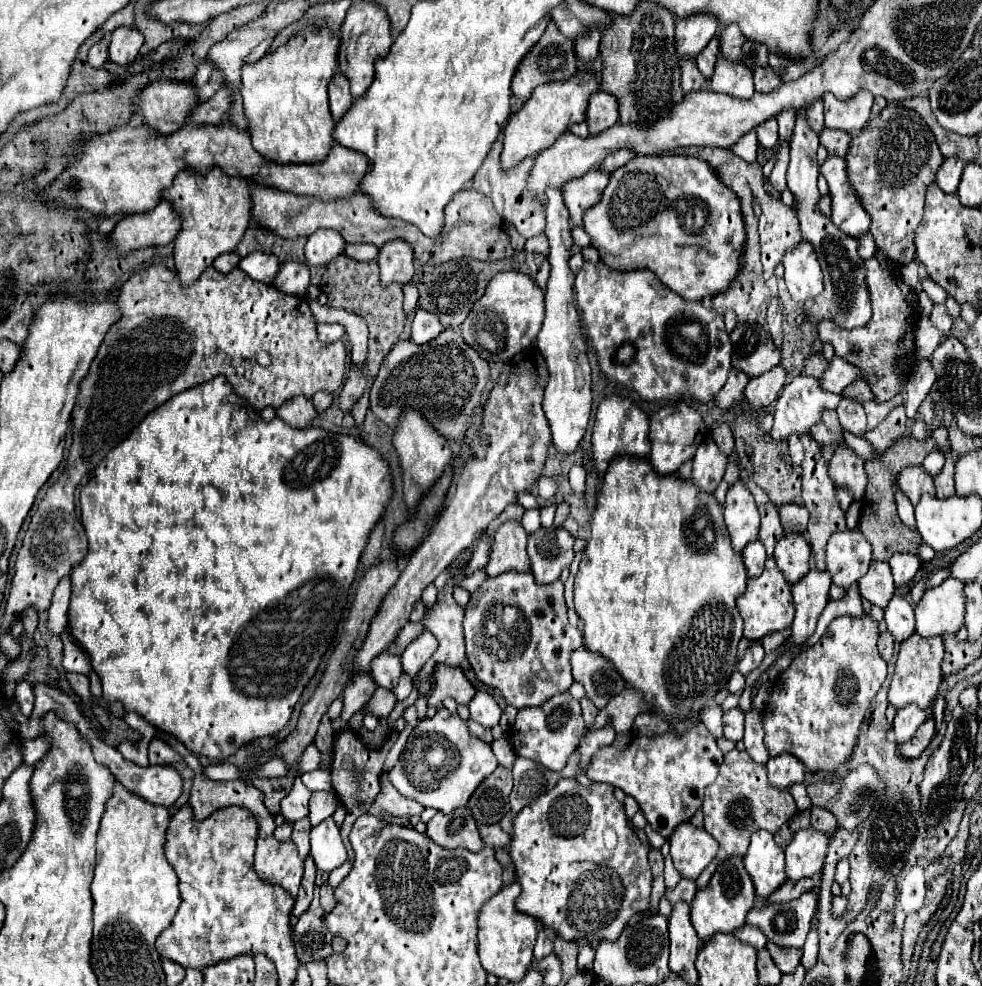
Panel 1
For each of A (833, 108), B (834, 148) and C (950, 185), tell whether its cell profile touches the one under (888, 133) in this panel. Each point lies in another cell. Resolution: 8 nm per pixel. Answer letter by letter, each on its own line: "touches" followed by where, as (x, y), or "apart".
A: touches (864, 127)
B: touches (849, 145)
C: touches (937, 170)

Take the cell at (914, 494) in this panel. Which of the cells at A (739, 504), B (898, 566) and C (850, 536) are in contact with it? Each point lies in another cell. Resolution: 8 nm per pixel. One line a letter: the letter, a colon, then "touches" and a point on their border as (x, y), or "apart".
A: apart
B: apart
C: apart

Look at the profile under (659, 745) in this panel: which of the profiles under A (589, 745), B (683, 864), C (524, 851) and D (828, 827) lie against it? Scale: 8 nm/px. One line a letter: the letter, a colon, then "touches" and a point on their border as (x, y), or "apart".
A: touches (599, 751)
B: touches (676, 829)
C: touches (605, 783)
D: apart

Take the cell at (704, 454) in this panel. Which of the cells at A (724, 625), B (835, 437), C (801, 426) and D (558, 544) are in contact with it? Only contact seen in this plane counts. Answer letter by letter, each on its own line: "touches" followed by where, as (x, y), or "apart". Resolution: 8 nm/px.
A: touches (699, 488)
B: apart
C: apart
D: apart

